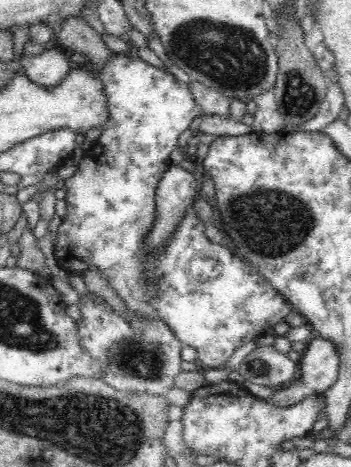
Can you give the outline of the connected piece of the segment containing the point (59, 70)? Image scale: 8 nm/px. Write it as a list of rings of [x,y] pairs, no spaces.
[[[61,47],[46,48],[39,54],[21,53],[21,65],[28,77],[40,86],[55,87],[70,71],[73,63],[68,61]]]

